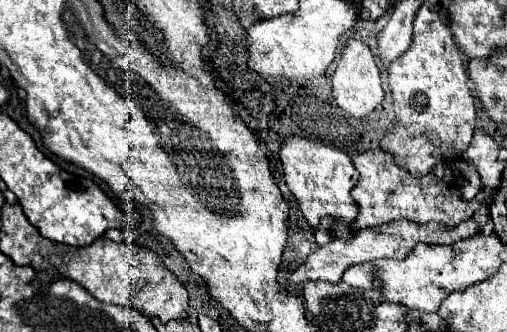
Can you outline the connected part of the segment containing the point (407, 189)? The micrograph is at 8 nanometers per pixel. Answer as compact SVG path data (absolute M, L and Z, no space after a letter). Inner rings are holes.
M384 150L360 152L352 158L352 162L360 174L360 180L356 188L352 190L352 198L358 202L358 210L360 210L354 222L354 228L380 226L400 218L406 218L418 224L426 224L434 220L446 226L458 226L460 222L470 220L470 216L488 200L488 192L480 192L474 200L462 202L460 186L456 182L444 182L436 178L434 174L414 178L404 166L398 166L398 162L392 160L392 156Z

